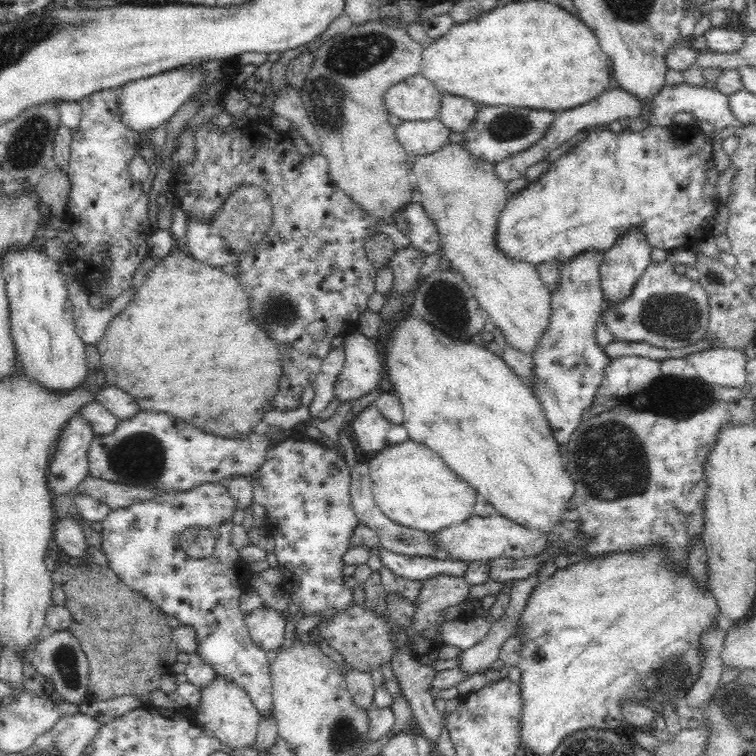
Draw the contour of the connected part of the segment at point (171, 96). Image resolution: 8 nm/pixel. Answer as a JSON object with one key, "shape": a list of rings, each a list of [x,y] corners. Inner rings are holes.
{"shape":[[[187,65],[127,82],[123,85],[122,92],[118,97],[118,117],[120,117],[121,124],[139,134],[165,126],[174,112],[180,110],[182,104],[190,101],[190,98],[198,92],[202,82],[204,82],[204,74],[196,65]]]}

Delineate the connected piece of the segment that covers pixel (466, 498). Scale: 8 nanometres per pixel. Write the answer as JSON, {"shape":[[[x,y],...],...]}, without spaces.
{"shape":[[[410,439],[395,443],[378,452],[368,465],[374,501],[396,524],[435,534],[448,525],[465,522],[473,515],[478,498],[476,491],[426,446]]]}

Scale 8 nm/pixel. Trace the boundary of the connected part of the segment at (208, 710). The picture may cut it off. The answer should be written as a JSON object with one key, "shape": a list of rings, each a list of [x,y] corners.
{"shape":[[[216,675],[212,678],[212,682],[200,691],[201,700],[195,712],[198,725],[226,746],[244,749],[255,744],[261,717],[241,686],[228,680],[227,677]]]}

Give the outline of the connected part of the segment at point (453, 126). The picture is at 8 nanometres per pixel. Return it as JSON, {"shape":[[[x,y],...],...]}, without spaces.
{"shape":[[[440,94],[440,110],[436,114],[436,118],[444,124],[451,132],[464,133],[468,131],[472,124],[472,120],[476,118],[476,110],[478,103],[456,96],[454,94]]]}

